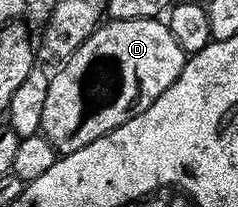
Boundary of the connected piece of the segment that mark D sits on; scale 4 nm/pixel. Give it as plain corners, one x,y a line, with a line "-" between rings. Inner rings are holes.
109,19
101,23
52,75
50,90
46,90
46,102
42,102
39,135
48,139
58,154
82,150
82,146
94,142
94,138
102,138
102,134
122,126
122,122
151,106
178,78
184,69
185,59
186,53
180,49
178,42
174,42
174,34
170,34
163,19

